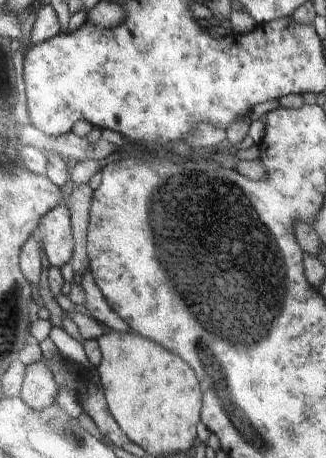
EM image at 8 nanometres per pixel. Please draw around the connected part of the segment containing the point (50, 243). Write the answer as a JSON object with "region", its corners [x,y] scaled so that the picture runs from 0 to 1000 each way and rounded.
{"region":[[[184,443],[129,474],[101,511],[135,544],[156,581],[218,576],[230,557],[230,517],[212,448]]]}

